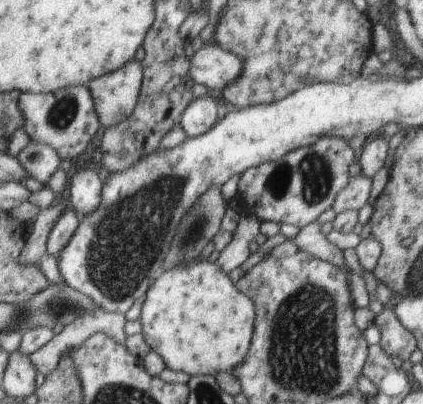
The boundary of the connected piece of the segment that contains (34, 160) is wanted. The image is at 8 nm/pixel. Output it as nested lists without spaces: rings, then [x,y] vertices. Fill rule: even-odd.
[[[31,141],[16,158],[28,171],[28,177],[46,185],[61,163],[59,154],[51,146],[41,144],[39,141]]]

